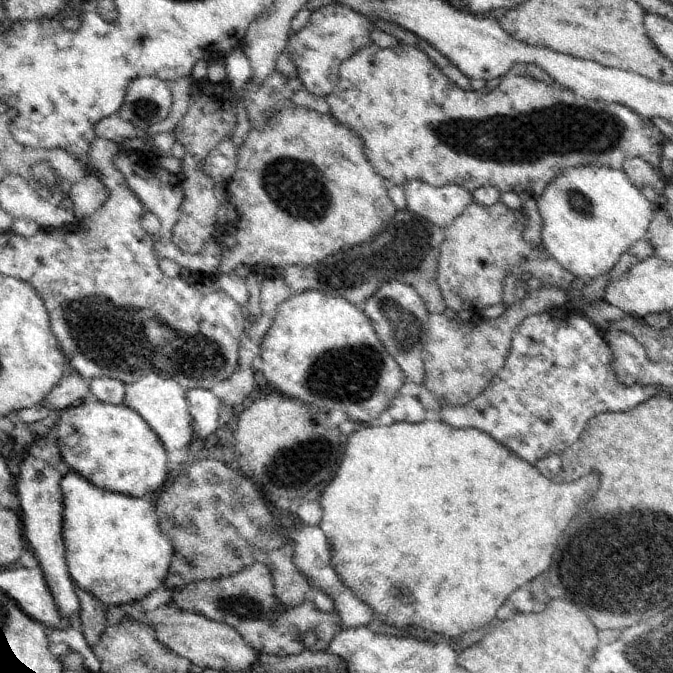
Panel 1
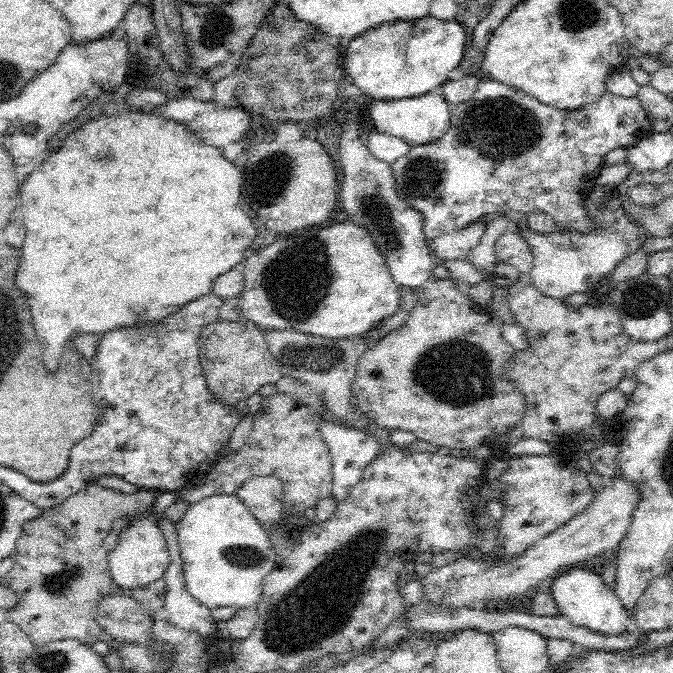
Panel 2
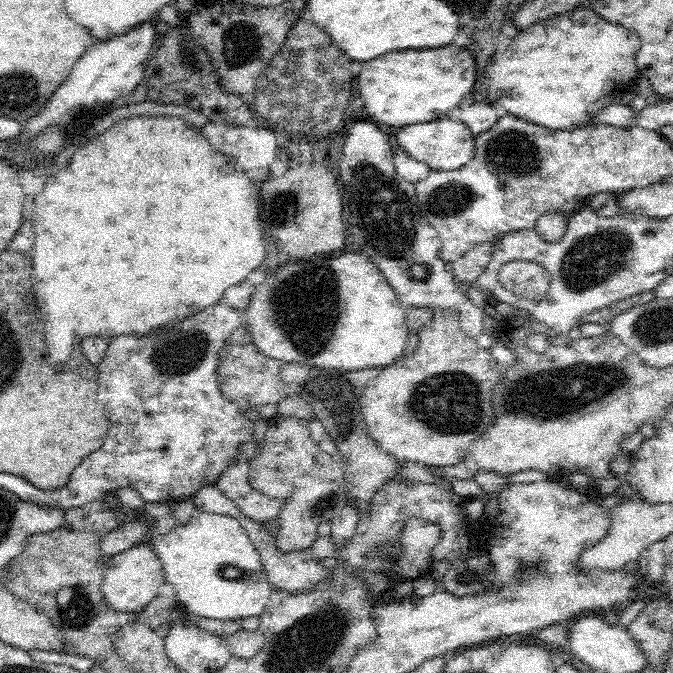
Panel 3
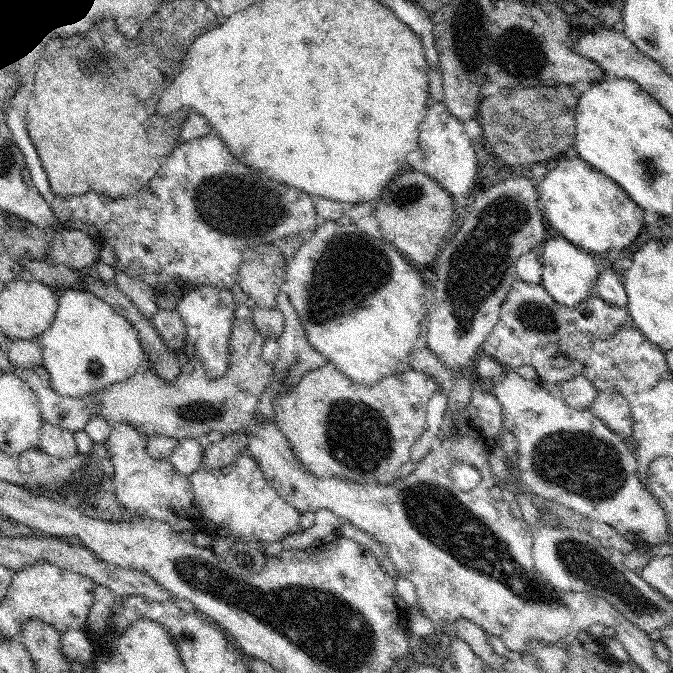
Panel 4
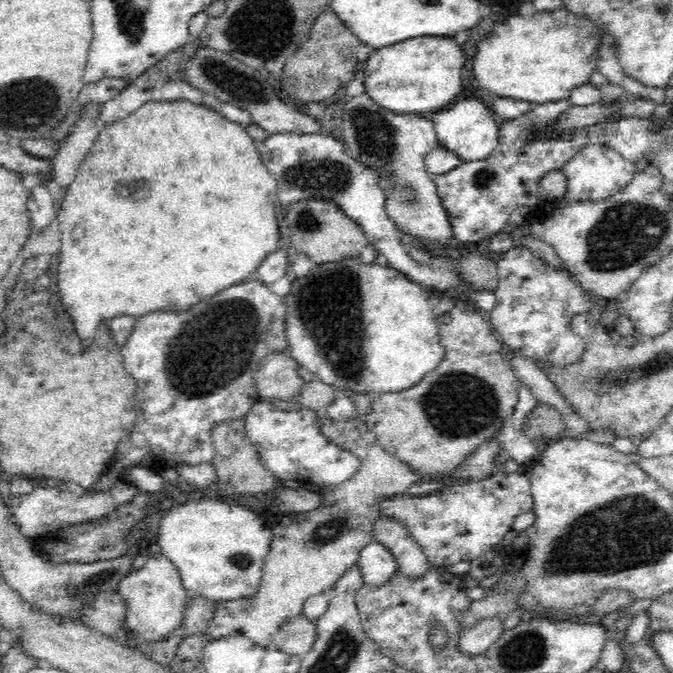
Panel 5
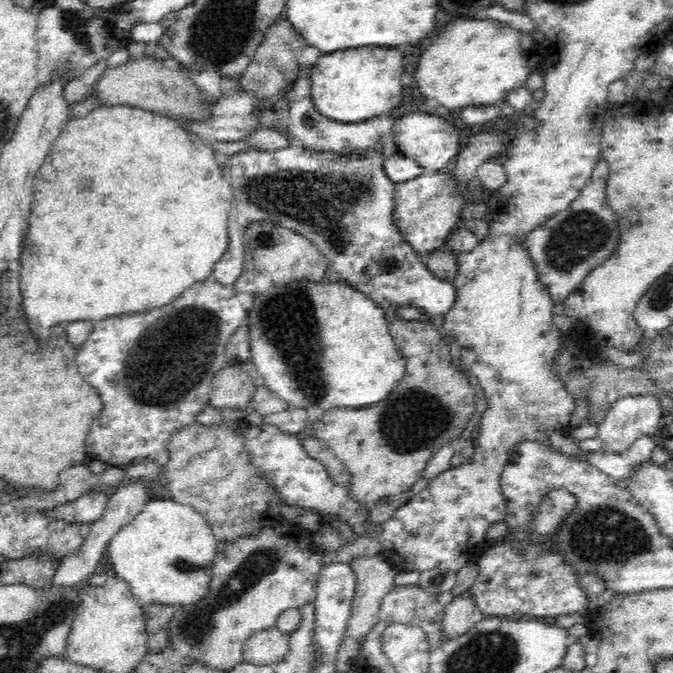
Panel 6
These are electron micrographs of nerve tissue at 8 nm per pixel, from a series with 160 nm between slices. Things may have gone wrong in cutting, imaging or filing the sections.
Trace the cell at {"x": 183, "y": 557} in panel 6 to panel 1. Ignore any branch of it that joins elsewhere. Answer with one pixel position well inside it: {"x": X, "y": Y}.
{"x": 592, "y": 217}

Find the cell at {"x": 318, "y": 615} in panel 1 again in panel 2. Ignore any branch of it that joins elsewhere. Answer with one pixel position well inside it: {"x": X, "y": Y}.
{"x": 216, "y": 36}

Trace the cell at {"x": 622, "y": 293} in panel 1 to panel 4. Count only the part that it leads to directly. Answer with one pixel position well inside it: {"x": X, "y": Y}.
{"x": 23, "y": 310}

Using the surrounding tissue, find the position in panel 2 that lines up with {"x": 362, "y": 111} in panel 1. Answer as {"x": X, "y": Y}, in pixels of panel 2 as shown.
{"x": 477, "y": 469}

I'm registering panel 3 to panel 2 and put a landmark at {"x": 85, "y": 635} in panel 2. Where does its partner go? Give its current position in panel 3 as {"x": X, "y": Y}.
{"x": 86, "y": 652}

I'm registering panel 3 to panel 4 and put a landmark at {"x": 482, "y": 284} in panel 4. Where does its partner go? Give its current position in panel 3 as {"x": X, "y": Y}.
{"x": 399, "y": 215}

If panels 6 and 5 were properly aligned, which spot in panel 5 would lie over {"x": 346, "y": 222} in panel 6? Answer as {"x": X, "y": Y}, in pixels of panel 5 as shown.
{"x": 392, "y": 213}

